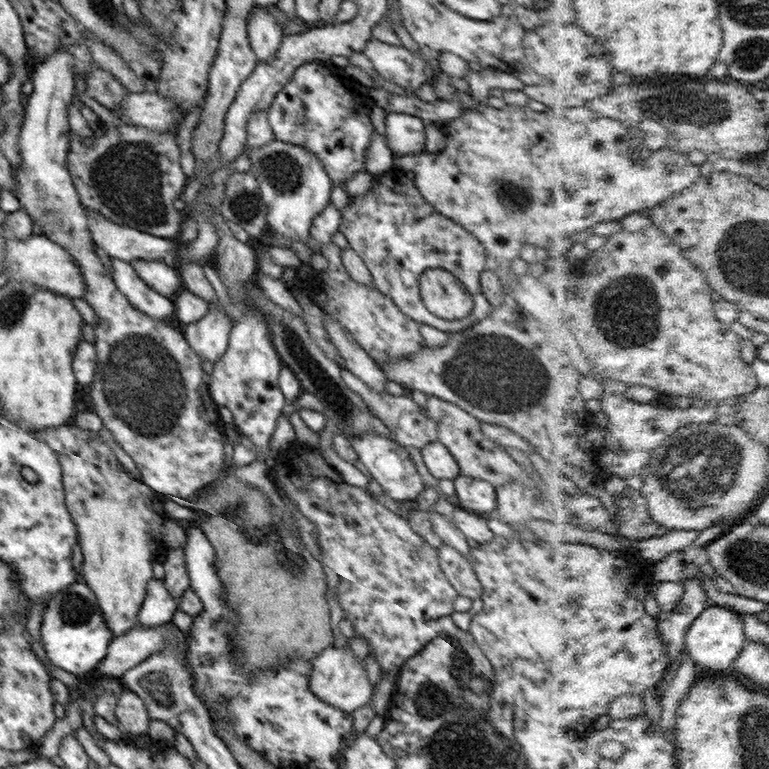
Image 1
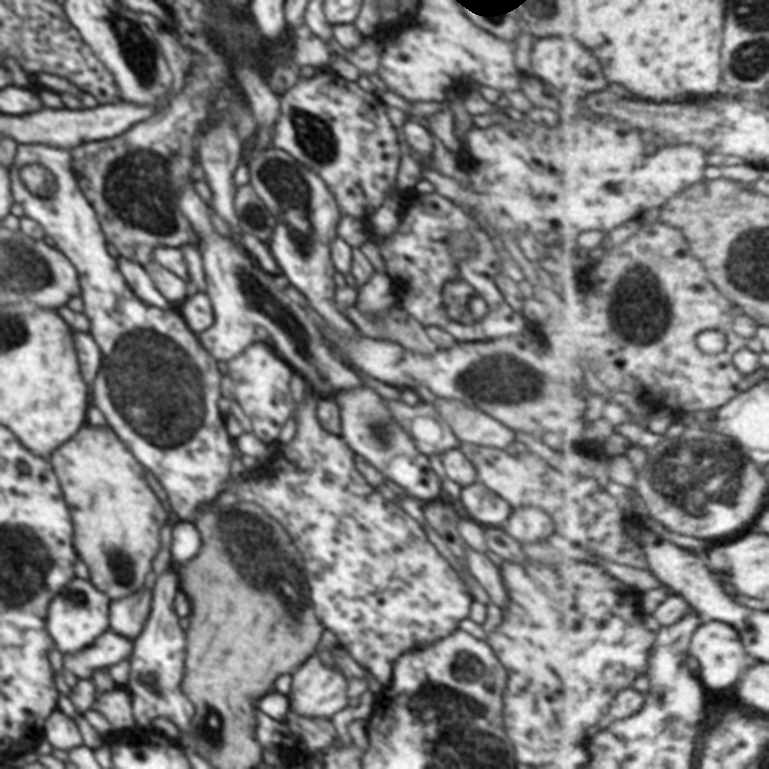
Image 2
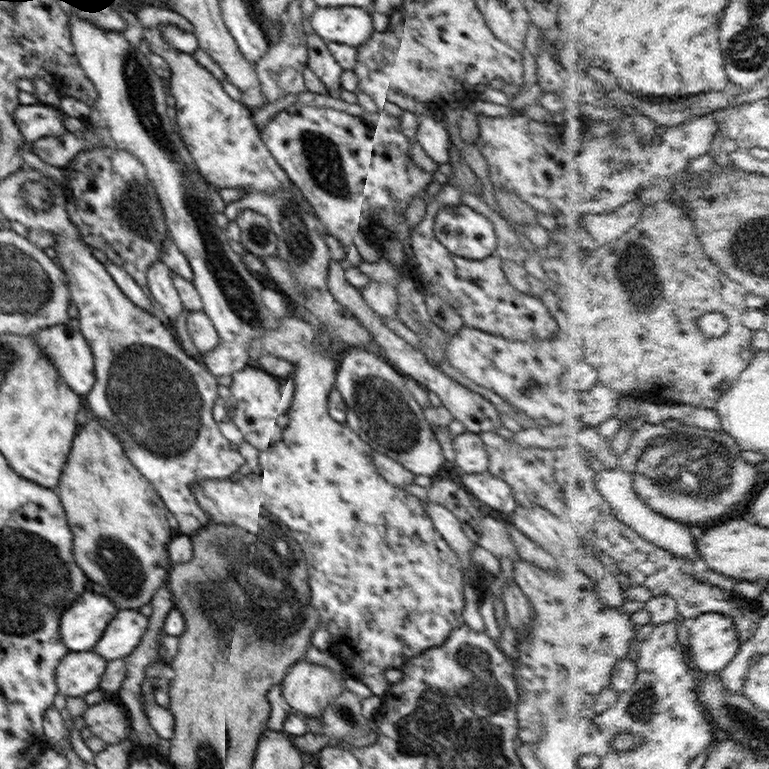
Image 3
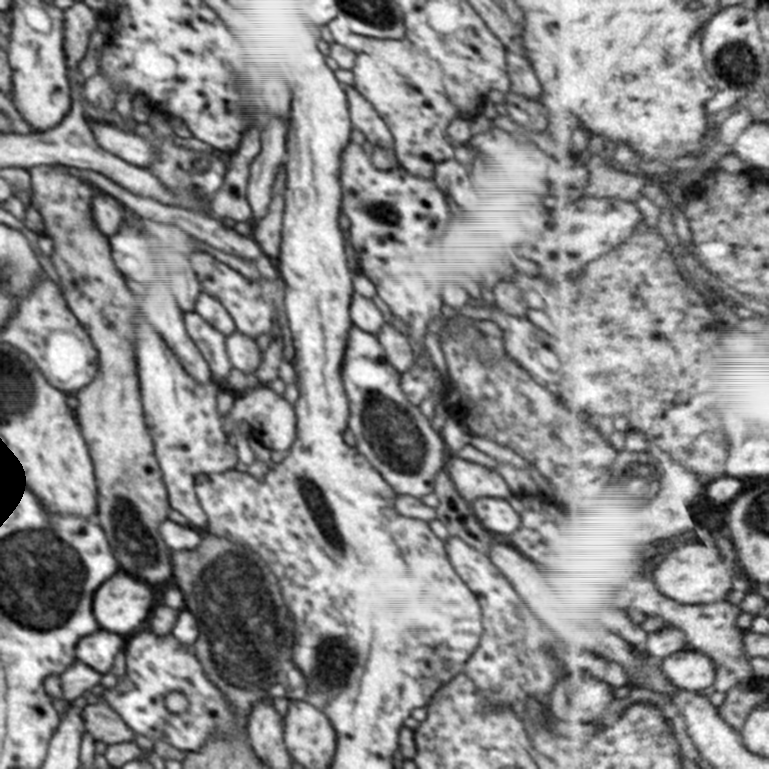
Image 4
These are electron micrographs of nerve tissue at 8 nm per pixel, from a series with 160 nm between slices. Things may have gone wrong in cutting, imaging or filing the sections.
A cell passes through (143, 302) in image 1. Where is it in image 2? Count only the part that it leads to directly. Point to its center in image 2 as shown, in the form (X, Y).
(139, 281)

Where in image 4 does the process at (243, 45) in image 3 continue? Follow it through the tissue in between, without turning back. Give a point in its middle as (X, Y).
(275, 91)

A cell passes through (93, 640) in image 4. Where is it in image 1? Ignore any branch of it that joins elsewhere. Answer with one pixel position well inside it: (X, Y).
(158, 608)

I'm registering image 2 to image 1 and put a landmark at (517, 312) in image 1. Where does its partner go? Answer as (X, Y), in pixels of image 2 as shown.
(527, 318)

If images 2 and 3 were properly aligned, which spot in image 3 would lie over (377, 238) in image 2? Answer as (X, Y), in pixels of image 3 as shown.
(380, 224)

